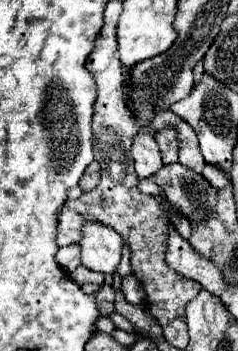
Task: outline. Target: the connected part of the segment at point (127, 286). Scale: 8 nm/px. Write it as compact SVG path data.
M134 276L122 278L122 292L124 292L124 296L126 296L126 300L130 304L142 304L144 302L144 296L146 296L142 284Z

